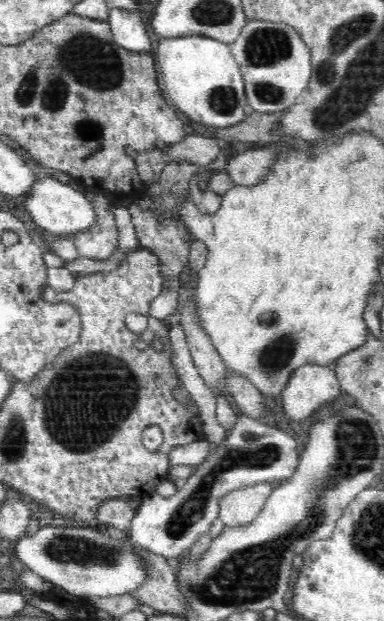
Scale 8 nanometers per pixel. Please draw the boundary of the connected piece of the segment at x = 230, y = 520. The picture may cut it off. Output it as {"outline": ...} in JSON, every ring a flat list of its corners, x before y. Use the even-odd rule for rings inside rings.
{"outline":[[252,484,220,497,219,518,225,528,251,525,272,493,272,484]]}

